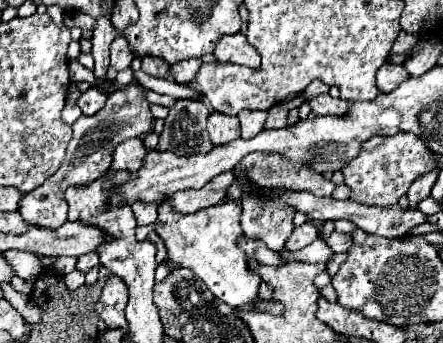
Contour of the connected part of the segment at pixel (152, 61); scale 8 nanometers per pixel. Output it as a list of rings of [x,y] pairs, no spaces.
[[[145,57],[145,59],[143,59],[143,65],[141,65],[141,69],[143,69],[145,73],[151,73],[153,77],[157,77],[159,73],[163,73],[163,67],[167,67],[167,61],[155,59],[155,57]]]

